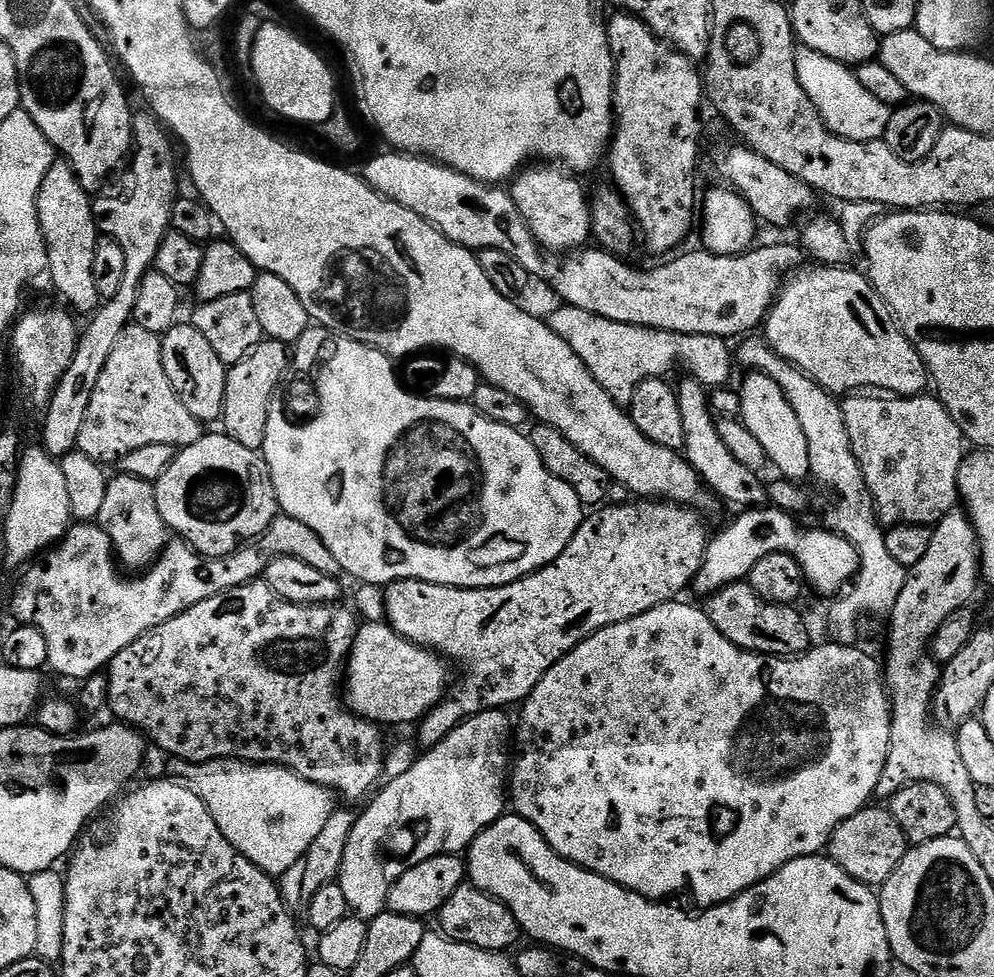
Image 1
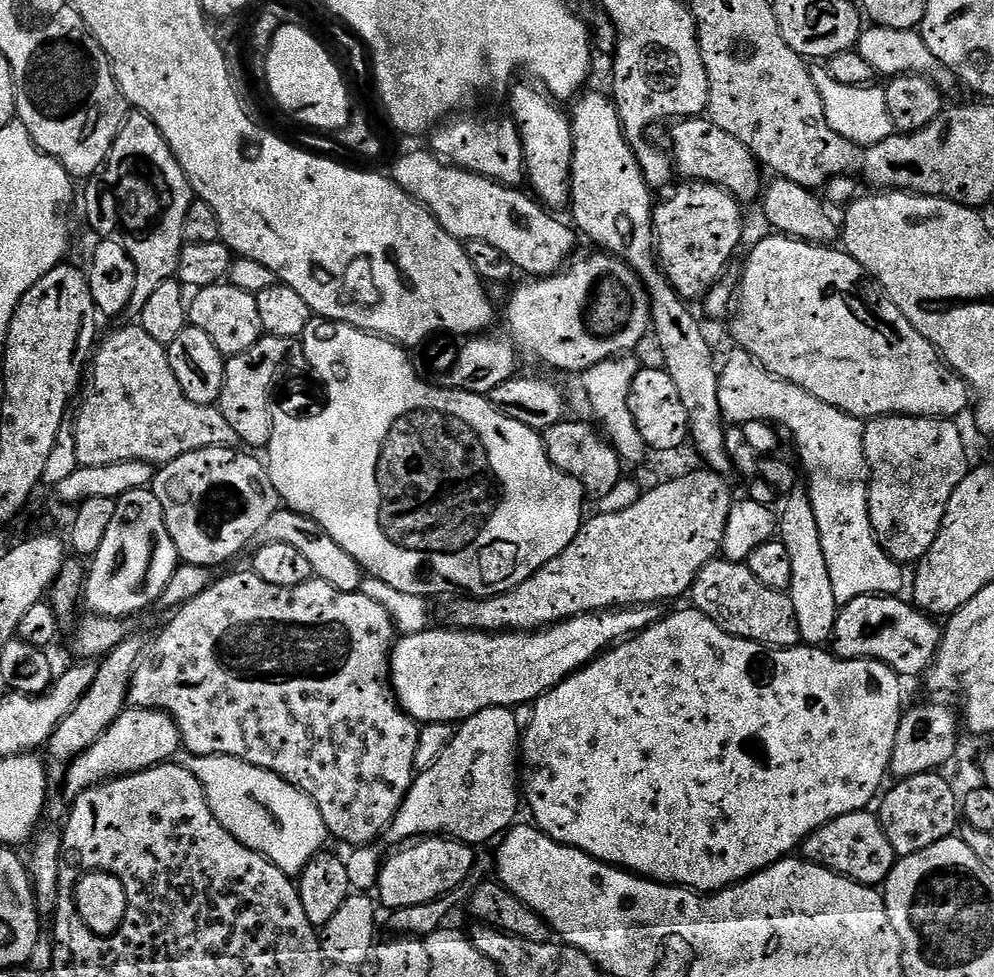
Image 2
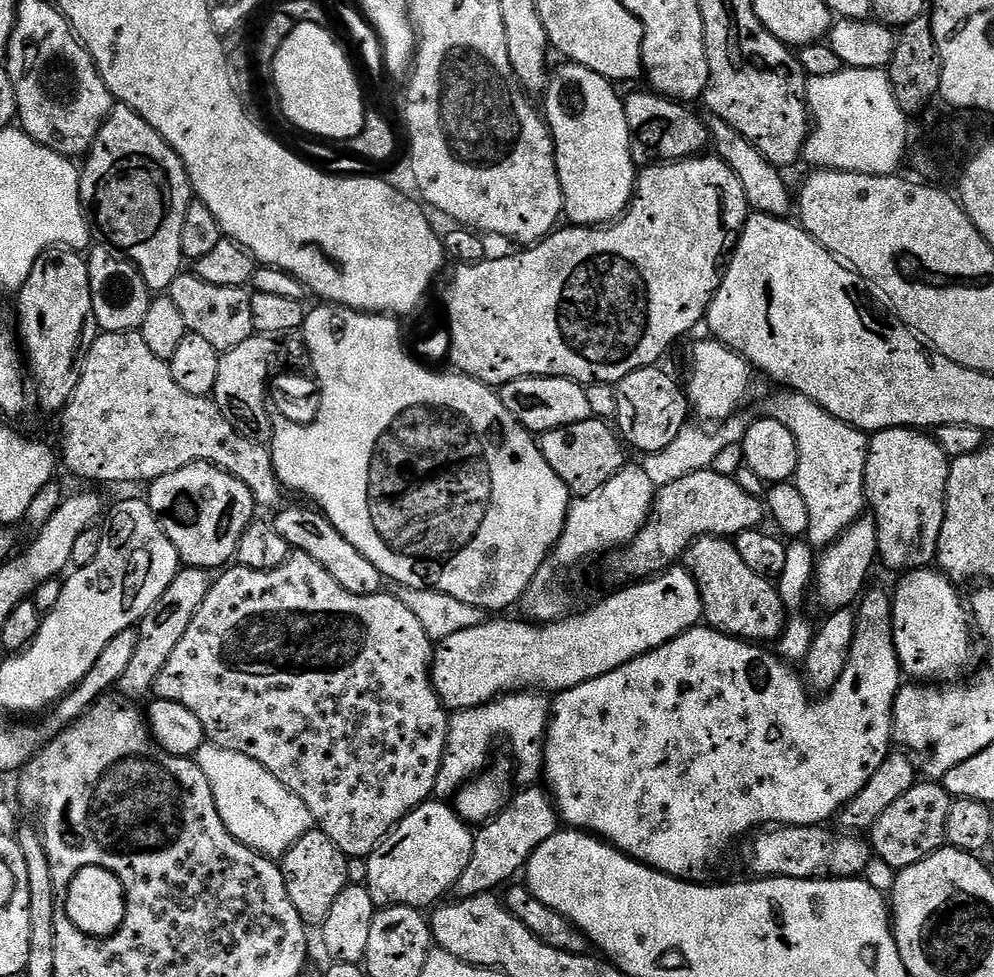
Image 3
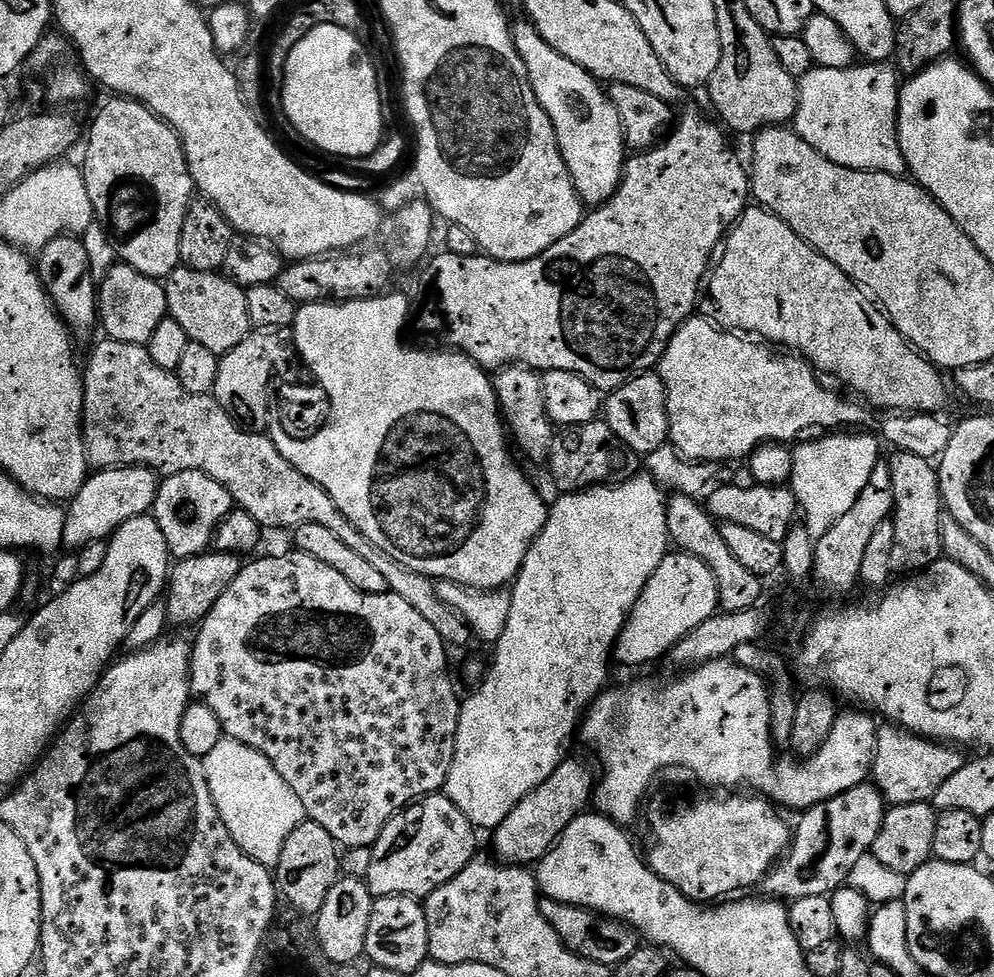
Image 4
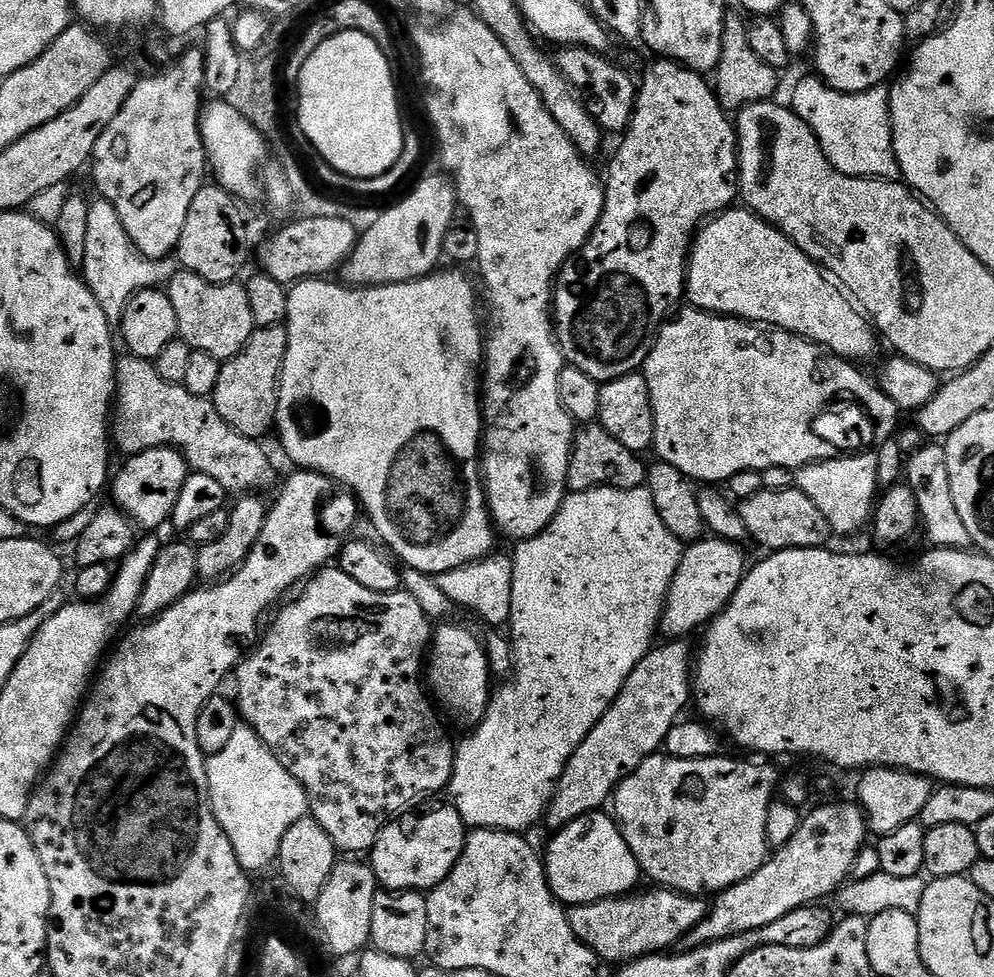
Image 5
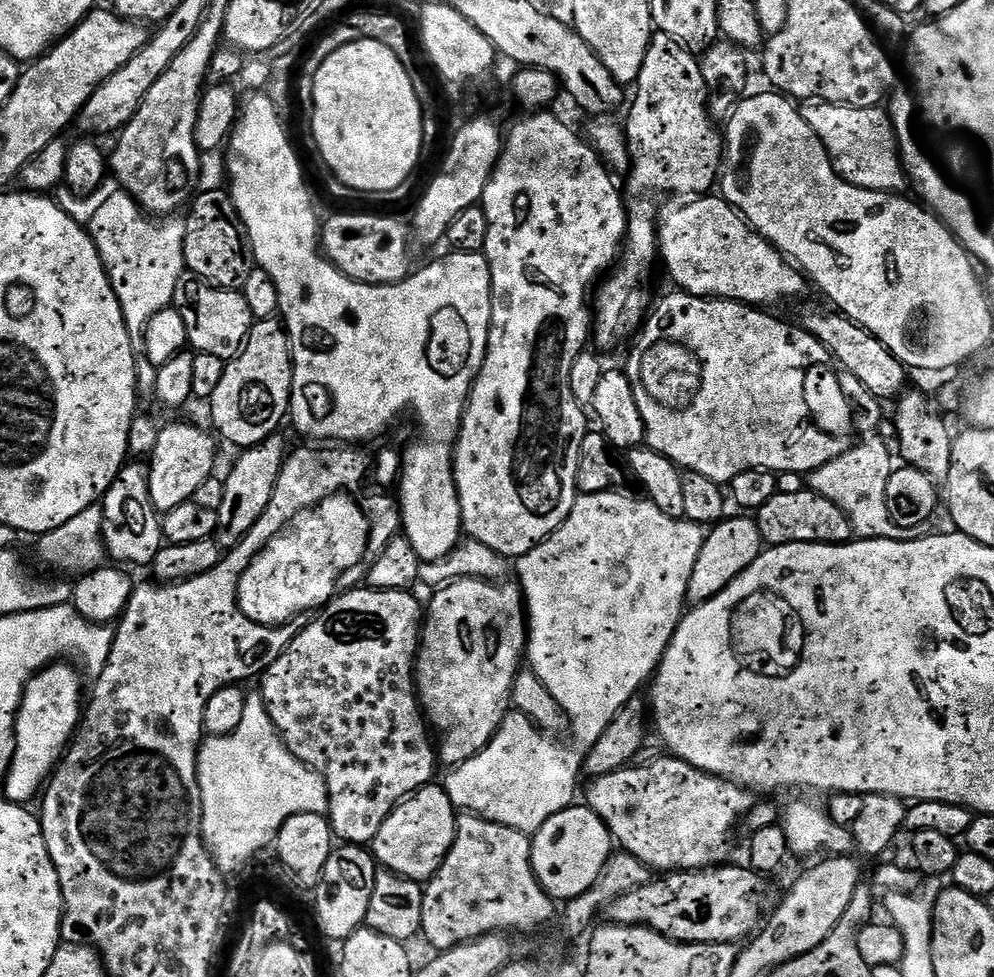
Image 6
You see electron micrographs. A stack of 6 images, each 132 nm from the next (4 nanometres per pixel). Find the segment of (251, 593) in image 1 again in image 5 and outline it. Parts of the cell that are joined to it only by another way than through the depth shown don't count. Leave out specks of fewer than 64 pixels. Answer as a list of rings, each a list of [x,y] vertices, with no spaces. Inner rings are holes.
[[[338,566],[321,567],[303,588],[304,593],[297,600],[290,601],[277,614],[276,621],[269,626],[268,633],[264,636],[264,641],[236,665],[234,703],[238,709],[239,719],[247,727],[255,730],[258,738],[262,738],[262,742],[276,755],[278,762],[282,762],[288,773],[304,787],[312,819],[317,820],[322,830],[326,830],[326,834],[330,834],[337,849],[344,854],[368,854],[376,845],[380,831],[388,825],[389,820],[403,813],[411,805],[408,804],[411,800],[416,800],[427,792],[443,793],[452,780],[452,767],[456,757],[454,740],[448,737],[448,732],[440,721],[441,713],[422,679],[422,673],[426,668],[426,653],[430,648],[430,621],[422,606],[418,606],[418,602],[408,592],[366,590],[366,586],[354,582],[354,578],[350,578]]]

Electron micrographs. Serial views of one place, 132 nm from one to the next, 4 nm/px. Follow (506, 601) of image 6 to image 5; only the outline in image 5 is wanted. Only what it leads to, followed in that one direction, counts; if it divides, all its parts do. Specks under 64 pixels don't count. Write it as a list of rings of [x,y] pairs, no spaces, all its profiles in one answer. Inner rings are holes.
[[[452,622],[441,623],[437,627],[441,628],[431,633],[430,655],[426,660],[426,680],[430,685],[431,695],[445,713],[453,712],[462,723],[475,726],[488,709],[490,699],[488,683],[493,683],[494,677],[488,670],[483,639],[460,624],[448,623]]]

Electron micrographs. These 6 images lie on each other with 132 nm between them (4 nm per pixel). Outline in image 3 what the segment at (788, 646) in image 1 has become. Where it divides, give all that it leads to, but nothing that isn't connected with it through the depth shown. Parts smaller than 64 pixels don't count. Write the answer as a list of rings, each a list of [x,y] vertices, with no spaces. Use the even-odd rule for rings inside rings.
[[[701,536],[684,551],[682,564],[698,582],[707,627],[727,636],[735,636],[737,640],[779,641],[786,623],[786,609],[779,587],[771,580],[758,578],[758,574],[742,562],[731,539]]]

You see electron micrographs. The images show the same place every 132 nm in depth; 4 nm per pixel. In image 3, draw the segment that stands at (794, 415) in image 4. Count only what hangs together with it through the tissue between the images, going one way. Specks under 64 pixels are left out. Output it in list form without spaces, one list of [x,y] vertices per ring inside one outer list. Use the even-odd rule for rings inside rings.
[[[707,338],[708,340],[700,340],[692,348],[692,361],[688,364],[688,384],[686,380],[686,395],[691,408],[700,420],[716,420],[715,422],[723,422],[731,420],[737,415],[736,412],[744,404],[744,399],[748,396],[748,391],[752,388],[752,376],[754,377],[754,369],[747,360],[743,360],[734,350],[730,350],[724,344],[715,338]]]

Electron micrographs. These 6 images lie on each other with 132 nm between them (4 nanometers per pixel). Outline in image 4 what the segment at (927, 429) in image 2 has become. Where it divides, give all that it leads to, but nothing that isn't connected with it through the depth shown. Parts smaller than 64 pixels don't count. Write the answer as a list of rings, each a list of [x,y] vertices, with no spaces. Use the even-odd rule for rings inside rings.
[[[896,452],[893,457],[888,460],[894,496],[890,517],[894,526],[894,554],[890,554],[890,562],[893,573],[919,574],[942,559],[940,524],[944,521],[946,509],[940,495],[940,474],[933,461],[918,458],[918,454]]]

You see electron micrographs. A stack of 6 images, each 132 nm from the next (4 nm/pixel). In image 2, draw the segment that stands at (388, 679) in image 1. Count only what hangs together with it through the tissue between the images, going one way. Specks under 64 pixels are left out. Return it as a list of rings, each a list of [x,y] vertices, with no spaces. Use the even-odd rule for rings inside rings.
[[[633,606],[619,610],[605,610],[602,612],[587,612],[584,616],[572,616],[569,620],[563,620],[561,624],[553,624],[545,627],[543,630],[534,632],[473,632],[471,630],[453,630],[451,627],[444,628],[429,627],[427,632],[410,634],[409,636],[400,636],[393,645],[392,655],[390,657],[390,687],[396,694],[396,701],[403,708],[408,716],[413,716],[417,724],[423,726],[426,724],[450,724],[459,725],[465,720],[469,720],[474,714],[482,710],[491,708],[510,708],[515,709],[516,704],[531,705],[540,696],[544,696],[553,688],[561,684],[566,677],[577,672],[579,668],[585,668],[591,660],[595,660],[601,652],[608,651],[613,644],[618,644],[622,640],[627,640],[630,636],[636,636],[642,630],[646,630],[650,625],[655,624],[662,615],[661,609],[656,606]]]

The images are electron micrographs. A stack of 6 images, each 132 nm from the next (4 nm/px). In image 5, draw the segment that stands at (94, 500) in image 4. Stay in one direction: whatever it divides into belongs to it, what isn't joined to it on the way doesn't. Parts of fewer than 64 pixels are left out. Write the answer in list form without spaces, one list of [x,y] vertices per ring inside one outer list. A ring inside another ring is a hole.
[[[165,446],[139,452],[137,456],[127,457],[123,462],[124,469],[117,476],[115,473],[110,480],[110,492],[112,488],[112,496],[116,499],[113,500],[115,507],[125,512],[129,520],[141,529],[156,530],[152,528],[167,525],[178,502],[178,494],[182,494],[182,486],[190,475],[184,455],[177,448]]]

